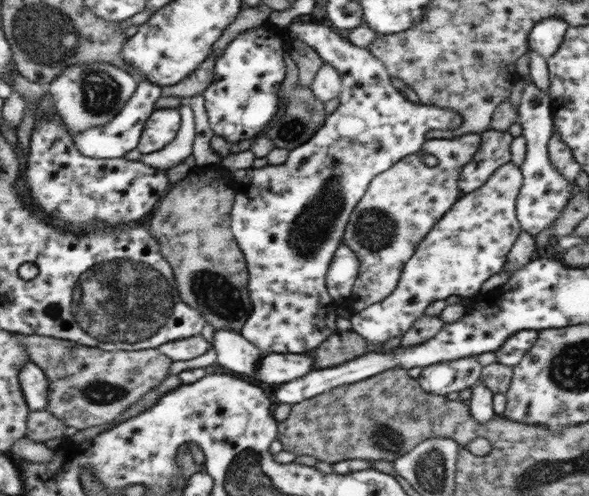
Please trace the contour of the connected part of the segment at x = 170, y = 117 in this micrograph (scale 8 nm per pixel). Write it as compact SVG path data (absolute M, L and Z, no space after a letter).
M155 109L144 125L138 151L141 154L155 153L171 143L181 125L181 114L176 109Z

